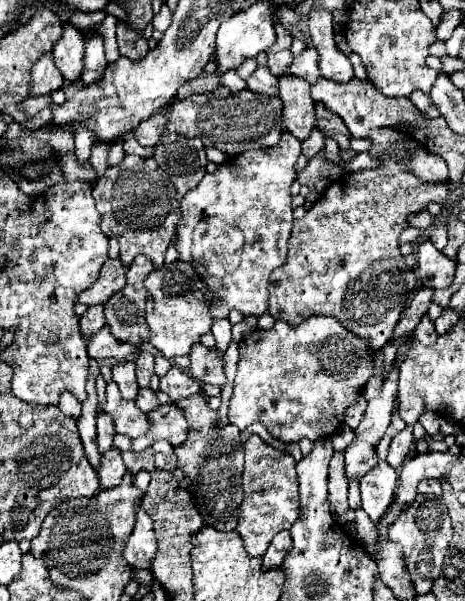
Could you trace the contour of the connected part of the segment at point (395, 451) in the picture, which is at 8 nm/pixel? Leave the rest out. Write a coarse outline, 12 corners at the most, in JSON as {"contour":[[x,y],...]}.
{"contour":[[406,426],[390,444],[386,462],[400,468],[414,444],[414,428]]}

